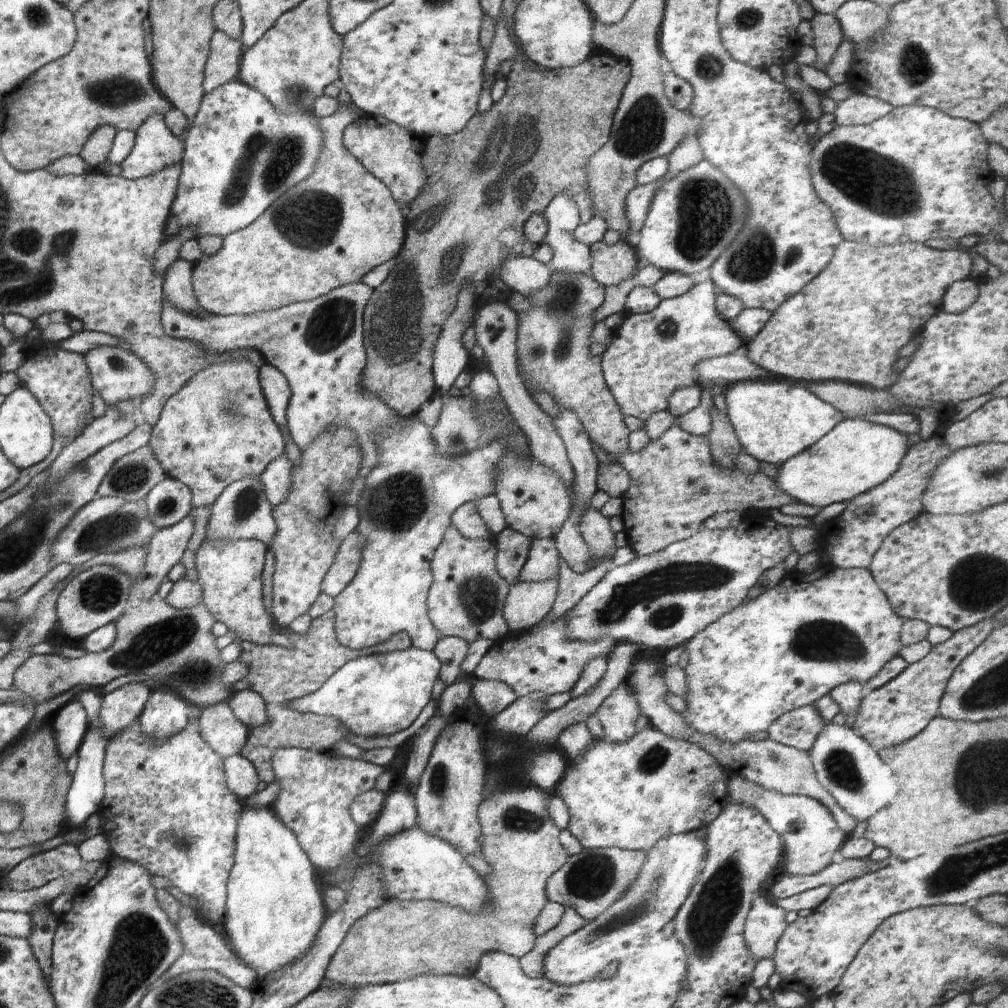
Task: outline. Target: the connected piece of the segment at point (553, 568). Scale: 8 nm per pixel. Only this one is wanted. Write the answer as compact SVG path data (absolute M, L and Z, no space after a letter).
M534 538L528 560L524 563L519 580L526 583L543 583L559 576L561 556L556 550L554 538Z

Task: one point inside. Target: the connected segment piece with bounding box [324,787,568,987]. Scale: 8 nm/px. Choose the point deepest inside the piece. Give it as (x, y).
(401, 939)

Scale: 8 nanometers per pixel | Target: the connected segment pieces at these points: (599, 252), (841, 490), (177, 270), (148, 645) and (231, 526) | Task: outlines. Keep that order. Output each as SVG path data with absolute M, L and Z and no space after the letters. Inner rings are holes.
M622 238L614 244L595 242L591 248L592 264L590 275L602 286L618 286L632 279L642 261L637 249Z
M842 419L810 448L780 465L776 482L778 487L797 502L824 508L834 502L851 501L888 480L903 462L909 448L909 437L896 429L866 419Z
M178 258L165 268L163 274L163 296L176 308L191 313L206 313L198 304L193 293L193 265L190 261Z
M158 597L148 599L138 606L130 606L114 620L117 635L112 646L104 652L87 652L75 659L61 654L33 654L13 674L13 688L39 704L64 694L77 684L101 690L114 678L136 673L149 676L150 687L170 689L183 699L192 701L193 706L200 705L204 708L226 701L230 692L226 684L220 682L220 674L227 663L220 660L220 650L215 646L216 639L210 634L210 627L215 622L215 617L205 607L205 602L182 610Z
M247 477L232 483L212 506L204 540L256 539L269 546L269 542L275 538L276 531L278 525L275 523L273 506L268 502L264 485L259 477Z

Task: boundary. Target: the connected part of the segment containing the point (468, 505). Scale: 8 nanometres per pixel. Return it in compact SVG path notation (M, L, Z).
M474 501L465 502L456 509L452 513L451 524L467 539L486 540L495 536L486 528Z

